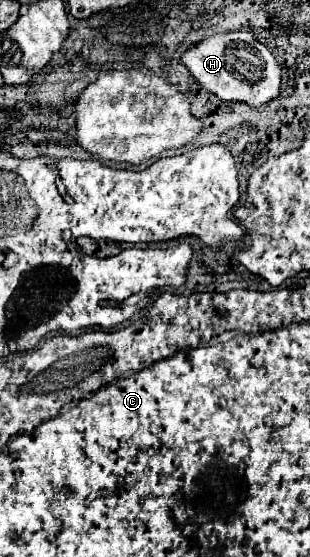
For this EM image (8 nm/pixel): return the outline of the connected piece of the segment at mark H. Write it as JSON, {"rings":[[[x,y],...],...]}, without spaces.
{"rings":[[[246,30],[206,36],[190,46],[180,60],[202,88],[226,102],[240,100],[250,106],[260,106],[276,98],[280,92],[280,66],[276,64],[274,54]]]}

